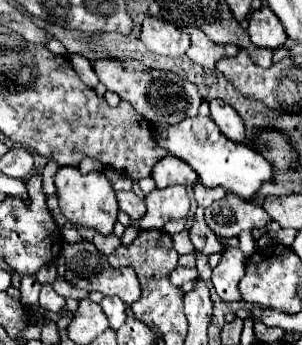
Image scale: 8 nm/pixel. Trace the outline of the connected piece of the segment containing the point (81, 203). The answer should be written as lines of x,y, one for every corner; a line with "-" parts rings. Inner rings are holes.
60,167
56,177
54,177
54,185
56,185
60,213
66,217
66,221
70,225
90,227
90,229
96,229
102,235
112,233
112,227
116,223
118,203
116,203
114,189
112,189
112,185
110,185
110,181
106,179
104,173
92,171
88,175
82,175
78,171
78,167

